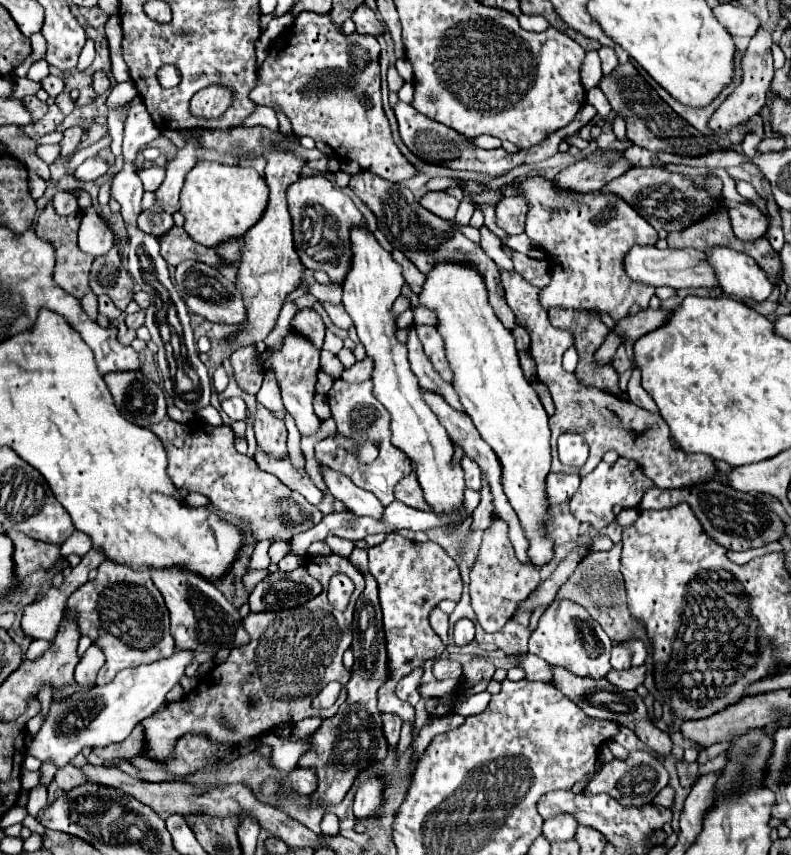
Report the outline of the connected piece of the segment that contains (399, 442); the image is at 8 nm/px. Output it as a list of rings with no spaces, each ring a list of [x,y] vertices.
[[[367,225],[351,227],[351,251],[351,269],[343,281],[343,305],[353,319],[359,341],[365,345],[367,355],[375,363],[373,393],[391,413],[393,445],[405,451],[411,463],[417,465],[417,479],[425,499],[429,499],[435,513],[451,513],[453,509],[459,509],[463,501],[463,471],[461,467],[451,467],[453,443],[437,415],[423,403],[419,381],[407,361],[407,347],[395,339],[395,315],[391,313],[391,305],[405,283],[401,275],[403,269],[393,255],[381,247]]]

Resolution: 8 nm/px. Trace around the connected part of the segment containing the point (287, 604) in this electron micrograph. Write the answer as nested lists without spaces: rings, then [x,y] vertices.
[[[305,567],[291,573],[271,573],[267,575],[249,595],[249,605],[253,613],[281,611],[299,607],[321,593],[321,583],[313,579]]]

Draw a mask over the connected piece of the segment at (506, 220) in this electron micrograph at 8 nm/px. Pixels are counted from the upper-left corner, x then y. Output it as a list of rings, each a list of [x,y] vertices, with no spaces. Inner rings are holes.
[[[505,197],[495,207],[495,223],[507,235],[523,233],[525,213],[527,213],[527,203],[523,199],[519,199],[519,197]]]

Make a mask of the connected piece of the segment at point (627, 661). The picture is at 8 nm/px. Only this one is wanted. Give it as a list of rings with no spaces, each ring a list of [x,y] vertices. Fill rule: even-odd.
[[[619,645],[613,647],[613,655],[611,655],[611,667],[613,669],[629,669],[631,667],[631,651],[621,649]]]

